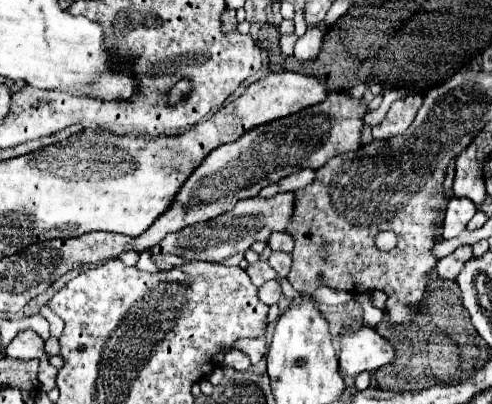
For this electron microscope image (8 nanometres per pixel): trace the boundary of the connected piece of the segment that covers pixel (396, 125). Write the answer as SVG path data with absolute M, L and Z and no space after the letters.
M408 95L406 99L392 103L392 107L386 113L386 119L380 125L372 127L374 139L390 139L394 135L404 133L414 121L414 115L420 105L422 105L420 95Z

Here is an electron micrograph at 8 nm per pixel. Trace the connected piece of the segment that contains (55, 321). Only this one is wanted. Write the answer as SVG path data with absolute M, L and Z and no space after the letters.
M42 307L40 313L50 321L50 335L52 337L60 337L62 335L62 327L64 327L62 319L58 315L54 315L54 311L50 311L50 307Z

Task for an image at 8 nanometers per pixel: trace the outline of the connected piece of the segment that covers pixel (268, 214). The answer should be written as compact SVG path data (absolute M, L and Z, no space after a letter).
M280 193L268 199L262 197L252 197L238 201L232 211L220 215L218 219L206 221L206 223L196 223L190 225L182 231L176 231L170 235L170 253L180 255L188 261L218 261L232 257L236 253L244 253L250 249L252 243L256 241L268 241L268 237L274 231L284 231L286 225L290 223L294 211L294 195L292 193Z

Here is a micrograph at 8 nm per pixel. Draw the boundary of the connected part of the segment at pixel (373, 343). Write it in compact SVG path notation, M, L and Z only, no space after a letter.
M370 327L344 331L340 343L340 371L350 377L356 377L362 371L376 371L394 359L392 343Z

